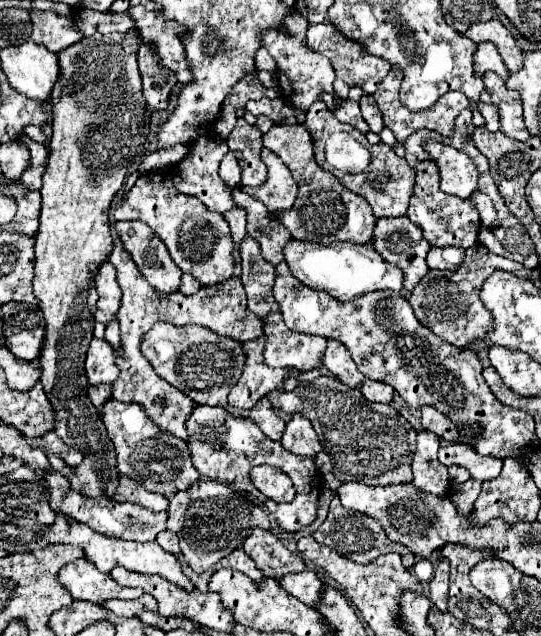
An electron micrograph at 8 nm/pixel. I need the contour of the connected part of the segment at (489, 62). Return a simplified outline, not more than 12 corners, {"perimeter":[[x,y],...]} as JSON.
{"perimeter":[[477,44],[475,76],[487,70],[509,78],[493,44]]}

